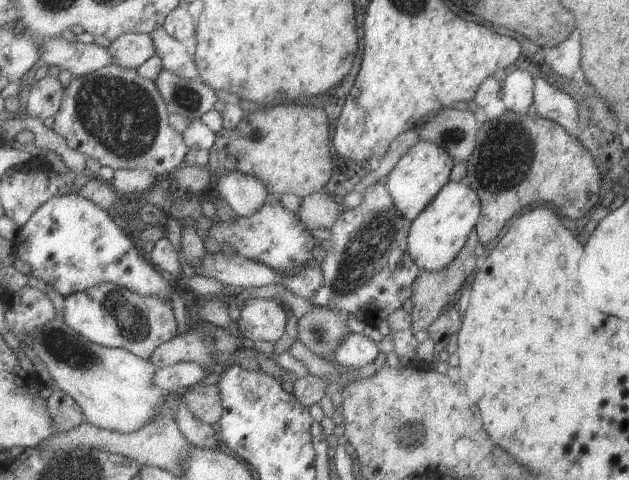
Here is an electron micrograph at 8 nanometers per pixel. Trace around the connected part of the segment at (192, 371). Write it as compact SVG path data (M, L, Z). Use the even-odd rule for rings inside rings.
M179 362L156 372L156 386L162 388L164 393L179 395L188 388L202 384L207 375L206 368L197 362Z

